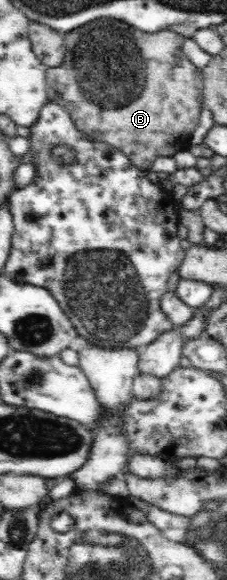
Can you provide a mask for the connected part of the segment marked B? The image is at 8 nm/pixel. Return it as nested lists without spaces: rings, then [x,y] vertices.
[[[99,19],[95,23],[91,21],[89,25],[79,27],[79,31],[71,31],[71,35],[69,33],[64,34],[66,47],[64,62],[59,67],[47,68],[46,82],[48,98],[50,101],[58,103],[67,111],[72,117],[72,123],[76,126],[76,129],[82,131],[88,139],[92,139],[95,142],[103,142],[122,151],[135,167],[147,171],[157,157],[173,156],[178,151],[187,150],[191,145],[192,133],[195,131],[197,123],[199,123],[199,111],[201,111],[201,103],[203,102],[202,70],[197,69],[185,54],[183,54],[182,45],[187,34],[182,31],[181,33],[183,35],[177,35],[177,33],[179,33],[179,29],[147,34],[143,31],[135,31],[135,27],[127,27],[127,23],[121,23],[121,21],[115,21],[115,19]]]

